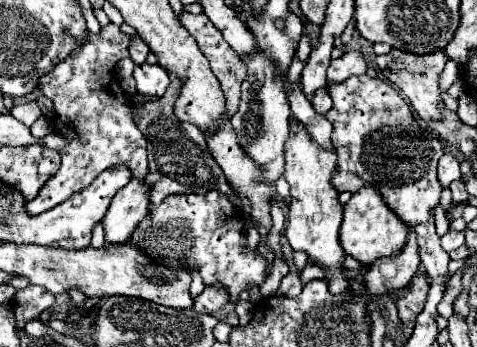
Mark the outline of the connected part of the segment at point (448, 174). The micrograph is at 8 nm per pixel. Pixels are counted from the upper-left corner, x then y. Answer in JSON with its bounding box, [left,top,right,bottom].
[438,153,460,187]

